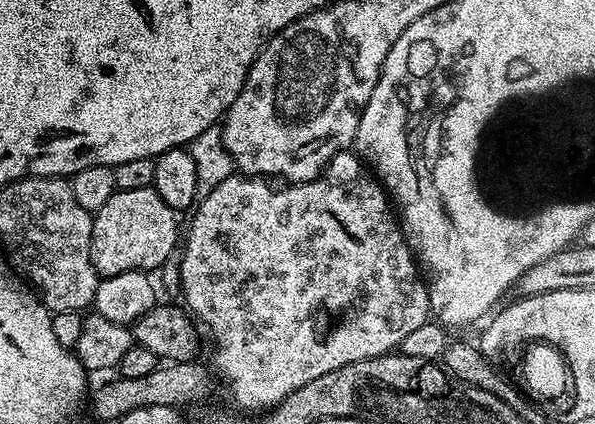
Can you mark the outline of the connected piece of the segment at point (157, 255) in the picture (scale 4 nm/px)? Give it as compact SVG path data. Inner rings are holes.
M153 188L139 189L138 191L117 189L116 193L110 195L110 199L106 199L106 203L92 218L90 259L94 263L97 274L101 278L106 278L122 275L126 271L157 269L171 253L177 252L176 217L178 217L177 210L169 207Z

